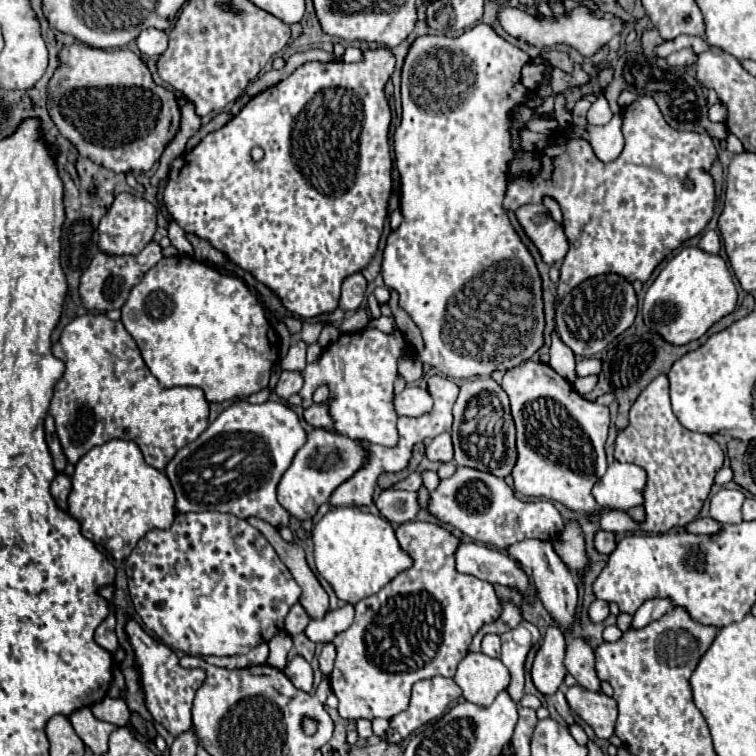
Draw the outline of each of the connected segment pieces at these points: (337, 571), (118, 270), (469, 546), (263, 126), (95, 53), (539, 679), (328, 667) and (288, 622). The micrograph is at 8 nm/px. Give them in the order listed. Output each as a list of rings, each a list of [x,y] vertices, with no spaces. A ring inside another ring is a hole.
[[[351,506],[331,508],[311,530],[313,556],[317,572],[333,586],[335,594],[347,604],[377,594],[399,572],[407,570],[413,560],[401,550],[391,522],[371,512],[361,512]]]
[[[149,242],[141,254],[137,256],[109,256],[109,254],[97,254],[93,258],[93,262],[89,264],[89,268],[83,272],[81,276],[81,286],[79,286],[79,296],[81,296],[81,304],[87,310],[99,310],[99,312],[107,312],[113,308],[121,308],[129,296],[129,290],[145,276],[145,272],[149,268],[153,268],[159,260],[163,258],[161,254],[161,246],[157,242]]]
[[[461,542],[455,550],[455,564],[463,574],[477,576],[479,580],[487,580],[491,584],[513,586],[525,596],[525,600],[533,602],[531,576],[517,566],[513,558],[499,550],[491,550],[475,542]]]
[[[368,50],[363,52],[363,62],[347,64],[347,62],[307,62],[301,68],[297,68],[291,76],[281,80],[279,84],[259,92],[253,96],[241,110],[235,114],[225,126],[219,130],[207,134],[193,150],[183,152],[179,158],[173,160],[169,170],[169,180],[163,192],[163,202],[173,216],[173,220],[191,234],[197,234],[199,238],[205,238],[211,242],[213,248],[221,250],[231,262],[241,266],[243,270],[251,272],[259,282],[269,286],[281,300],[281,304],[301,320],[335,312],[339,306],[341,296],[341,284],[347,276],[361,272],[377,252],[377,244],[383,232],[383,224],[387,218],[387,202],[391,196],[391,148],[389,148],[389,124],[391,124],[391,110],[389,102],[385,98],[385,84],[391,78],[391,72],[395,68],[395,58],[389,50]],[[259,146],[265,150],[265,158],[261,162],[251,160],[251,150]]]
[[[71,44],[59,50],[59,66],[47,84],[47,110],[57,130],[81,156],[113,172],[149,172],[179,130],[173,92],[157,86],[143,60],[131,50],[95,50]]]
[[[551,624],[547,628],[541,648],[537,650],[531,670],[533,682],[543,696],[555,694],[563,684],[563,678],[567,674],[563,658],[565,658],[565,634],[557,624]]]
[[[329,642],[325,644],[321,656],[319,656],[319,670],[323,676],[329,676],[333,670],[333,660],[335,660],[335,646]]]
[[[295,604],[295,606],[289,610],[287,618],[285,618],[285,632],[291,634],[291,636],[293,636],[293,634],[299,634],[299,632],[305,630],[307,624],[309,624],[309,616],[307,616],[305,608],[303,608],[301,604]]]

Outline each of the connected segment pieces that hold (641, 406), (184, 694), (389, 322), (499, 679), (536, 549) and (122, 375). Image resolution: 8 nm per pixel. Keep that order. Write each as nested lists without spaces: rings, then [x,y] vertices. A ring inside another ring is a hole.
[[[657,376],[631,406],[629,426],[619,432],[615,440],[615,458],[619,462],[637,464],[645,470],[647,482],[643,490],[647,518],[637,524],[621,510],[611,510],[601,516],[599,526],[613,532],[653,532],[661,534],[675,526],[685,526],[699,514],[703,502],[709,496],[713,478],[723,466],[723,450],[709,434],[697,434],[681,426],[671,410],[669,402],[669,378]]]
[[[129,620],[125,630],[129,634],[129,642],[131,642],[131,646],[135,650],[135,656],[137,656],[137,662],[141,666],[141,678],[143,678],[143,688],[145,688],[147,710],[151,712],[155,722],[165,726],[165,730],[171,736],[179,736],[183,732],[189,732],[193,728],[193,724],[191,724],[193,696],[195,696],[197,688],[203,684],[205,672],[201,668],[195,668],[195,670],[181,668],[179,658],[175,656],[175,652],[171,648],[163,646],[161,642],[153,640],[151,636],[147,636],[135,620]]]
[[[381,316],[379,320],[371,320],[371,326],[375,326],[375,328],[379,328],[379,330],[383,330],[385,334],[393,334],[393,332],[395,332],[395,328],[397,328],[395,320],[393,320],[393,318],[385,318],[385,316]]]
[[[469,652],[457,668],[455,682],[463,690],[465,700],[489,706],[495,696],[509,686],[509,670],[499,658],[489,658],[483,652]]]
[[[523,540],[513,546],[509,546],[509,552],[515,560],[521,562],[521,566],[533,576],[533,582],[537,586],[539,598],[547,612],[553,616],[553,620],[563,628],[569,630],[577,606],[577,584],[575,584],[575,574],[565,566],[565,562],[559,558],[559,554],[553,550],[551,542],[541,542],[541,540]]]
[[[85,314],[71,320],[63,328],[59,342],[53,344],[53,354],[65,362],[65,372],[53,388],[49,414],[55,418],[63,454],[71,464],[75,464],[93,446],[101,446],[113,438],[121,438],[135,442],[143,452],[145,462],[157,470],[163,470],[177,454],[177,450],[197,440],[209,424],[209,402],[203,390],[189,386],[163,388],[145,366],[139,346],[125,330],[125,326],[121,322],[109,320],[105,314]]]

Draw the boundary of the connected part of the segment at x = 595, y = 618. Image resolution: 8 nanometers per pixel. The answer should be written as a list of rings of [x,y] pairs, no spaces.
[[[593,600],[589,606],[589,620],[591,622],[603,622],[609,616],[609,604],[605,600]]]

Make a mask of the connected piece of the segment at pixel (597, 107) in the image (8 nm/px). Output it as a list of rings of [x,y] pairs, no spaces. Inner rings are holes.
[[[599,94],[597,100],[593,102],[593,106],[587,112],[587,124],[601,126],[601,124],[607,124],[611,120],[611,116],[613,116],[613,112],[609,108],[609,102],[605,100],[603,94]]]

